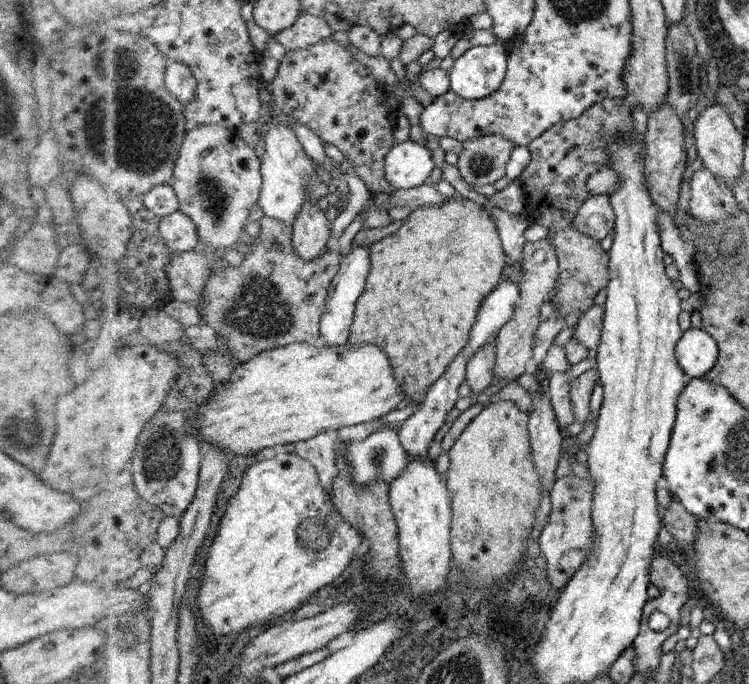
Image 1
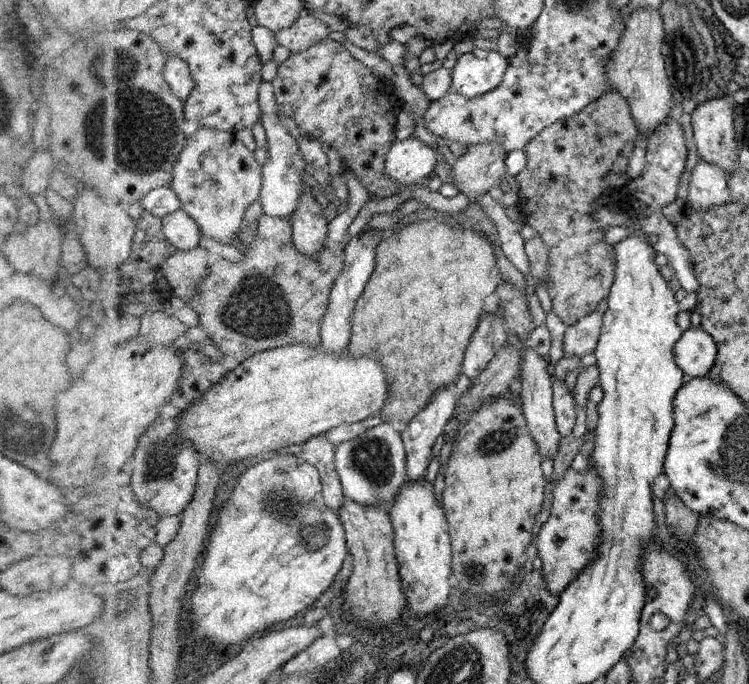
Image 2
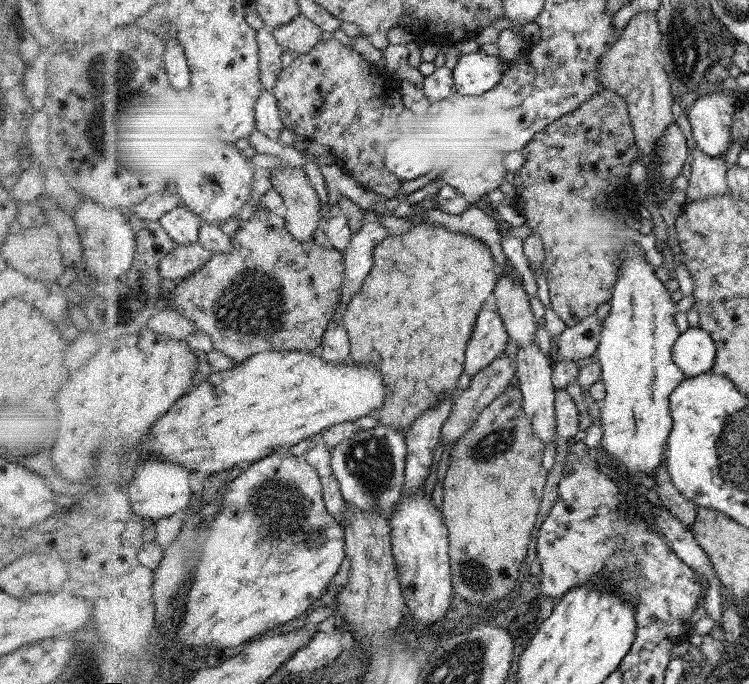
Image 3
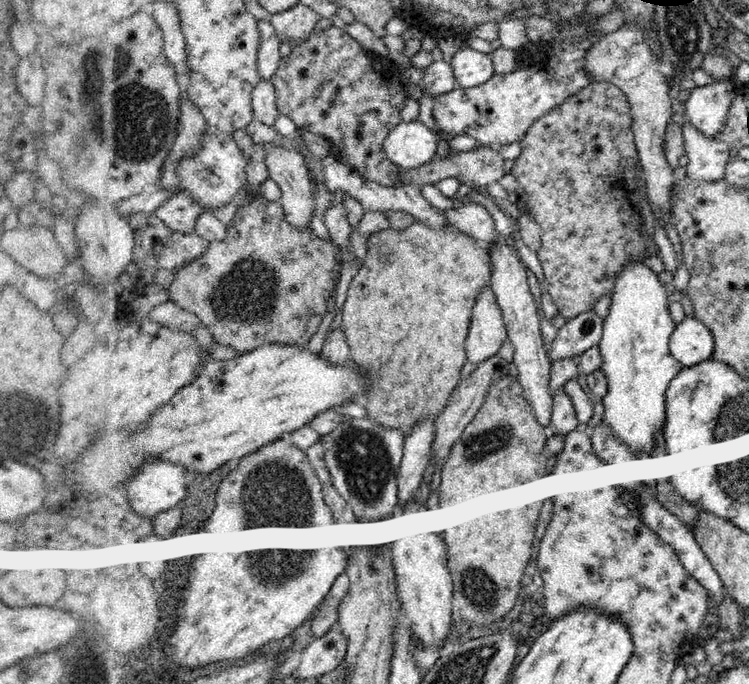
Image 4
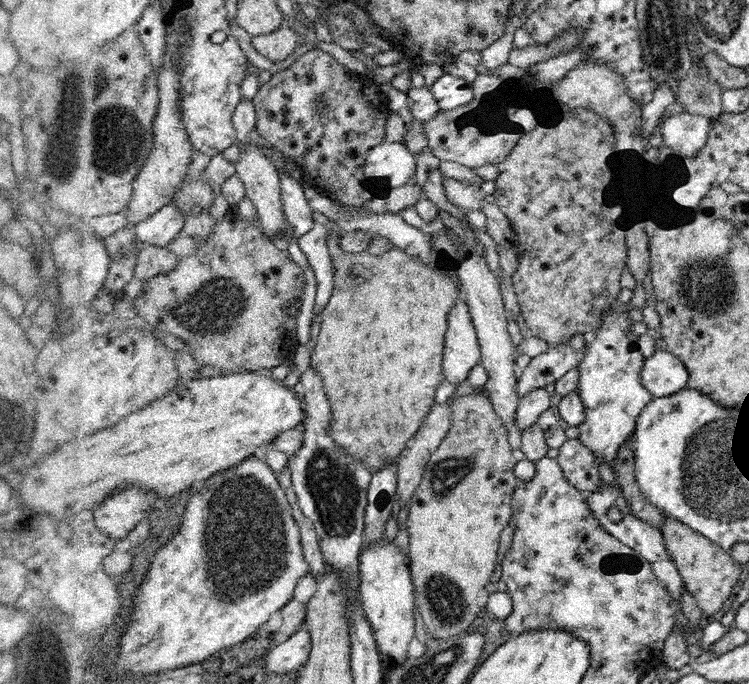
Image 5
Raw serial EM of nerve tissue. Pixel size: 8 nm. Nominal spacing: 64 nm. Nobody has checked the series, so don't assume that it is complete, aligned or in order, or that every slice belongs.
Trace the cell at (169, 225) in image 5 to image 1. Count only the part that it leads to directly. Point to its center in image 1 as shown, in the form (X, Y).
(182, 234)

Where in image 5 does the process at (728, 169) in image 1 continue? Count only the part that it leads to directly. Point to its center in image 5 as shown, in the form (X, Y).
(686, 134)

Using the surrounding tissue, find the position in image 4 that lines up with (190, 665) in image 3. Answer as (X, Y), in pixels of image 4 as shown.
(191, 674)

